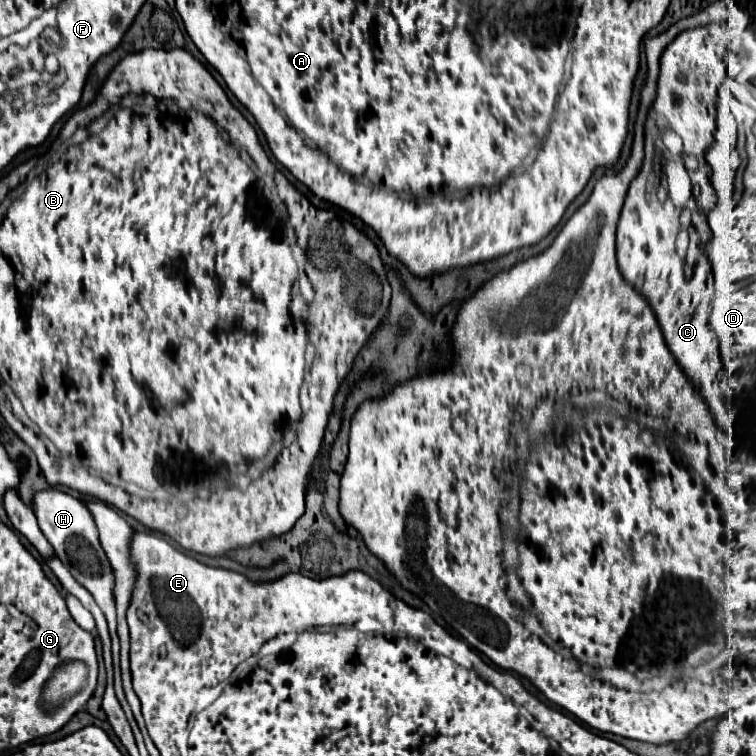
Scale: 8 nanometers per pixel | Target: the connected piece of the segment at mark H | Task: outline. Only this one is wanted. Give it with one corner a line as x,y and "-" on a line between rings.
45,489
45,491
37,491
33,495
33,511
35,511
35,517
37,517
37,523
39,523
39,529
43,531
43,535
47,537
47,541
53,545
53,551
55,555
61,559
61,563
71,571
71,575
93,595
95,603
99,605
99,609
103,611
105,619
107,619
107,625
109,625
109,633
111,633
111,643
113,643
113,665
115,665
115,693
117,693
117,699
131,723
131,729
133,729
133,735
137,741
143,741
137,725
135,725
135,719
133,719
133,713
129,709
129,703
123,695
123,687
121,687
121,675
119,675
119,637
115,633
115,601
113,601
113,573
111,573
111,567
109,567
109,561
99,545
99,539
97,539
97,527
95,527
95,521
91,517
91,513
85,509
85,505
63,493
63,491
55,491
55,489

